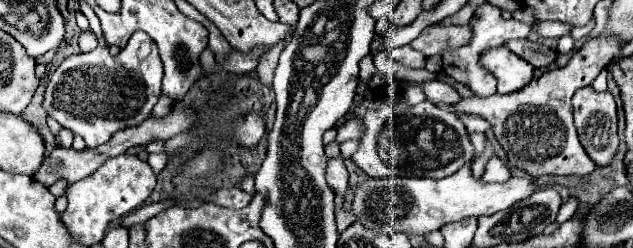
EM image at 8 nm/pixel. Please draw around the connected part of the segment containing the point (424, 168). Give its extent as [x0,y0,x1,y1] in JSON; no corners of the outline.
[334,90,474,178]

